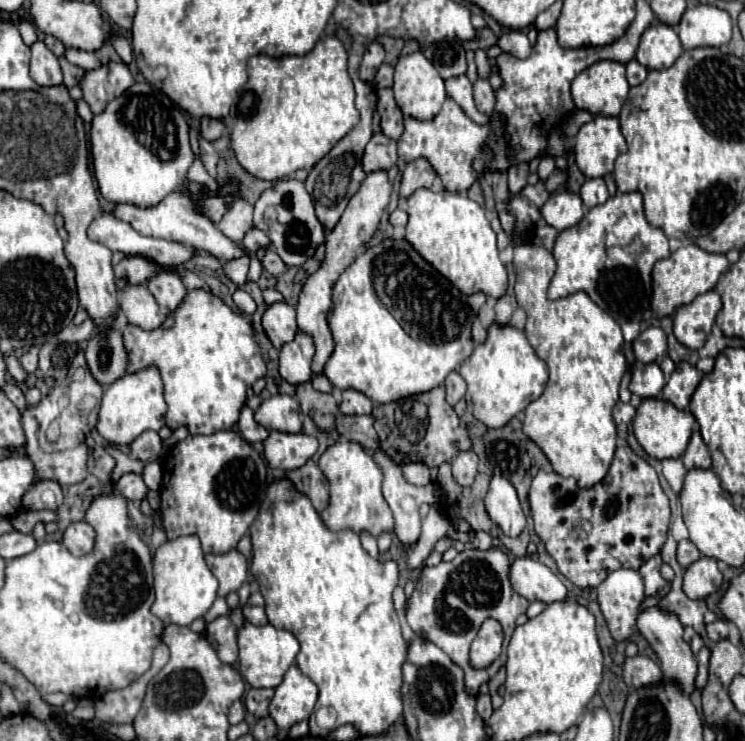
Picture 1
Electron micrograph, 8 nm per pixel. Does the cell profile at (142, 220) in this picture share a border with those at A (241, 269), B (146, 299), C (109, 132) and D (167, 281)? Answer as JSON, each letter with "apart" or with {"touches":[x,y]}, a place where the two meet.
{"A":{"touches":[235,258]},"B":"apart","C":{"touches":[149,206]},"D":"apart"}

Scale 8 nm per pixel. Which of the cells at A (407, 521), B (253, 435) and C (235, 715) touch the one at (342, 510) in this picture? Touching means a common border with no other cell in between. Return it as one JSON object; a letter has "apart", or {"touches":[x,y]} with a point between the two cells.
{"A":{"touches":[382,492]},"B":"apart","C":"apart"}

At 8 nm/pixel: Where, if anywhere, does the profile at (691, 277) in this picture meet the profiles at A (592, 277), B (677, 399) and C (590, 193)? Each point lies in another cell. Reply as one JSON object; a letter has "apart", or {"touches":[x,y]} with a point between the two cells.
{"A":{"touches":[651,278]},"B":"apart","C":"apart"}

